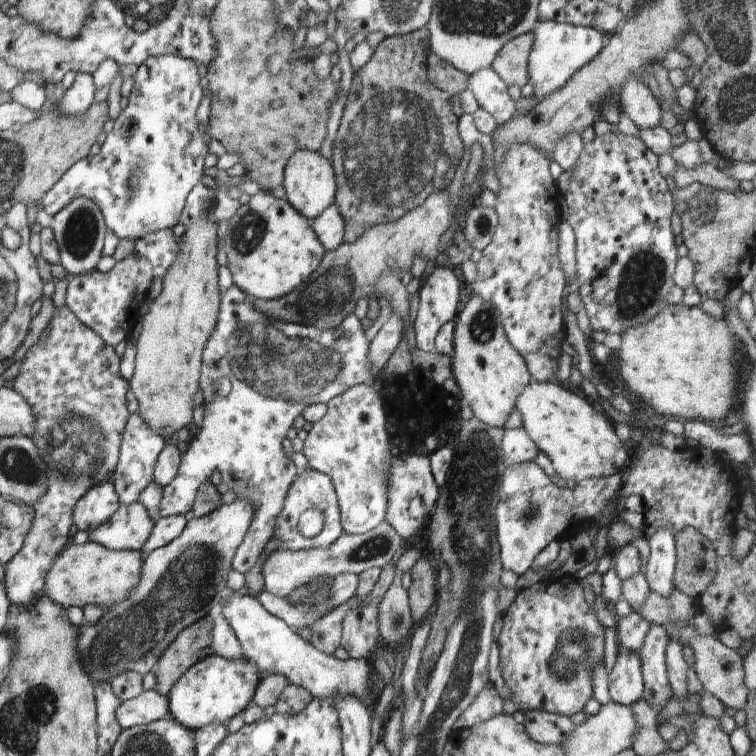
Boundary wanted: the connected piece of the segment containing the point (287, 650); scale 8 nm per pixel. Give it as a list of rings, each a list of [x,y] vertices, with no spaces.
[[[234,592],[230,596],[226,595],[224,600],[222,615],[234,630],[245,659],[256,664],[260,676],[270,672],[280,674],[292,685],[306,688],[313,698],[324,698],[333,702],[334,698],[344,694],[356,696],[365,705],[371,703],[371,660],[356,660],[351,657],[348,660],[338,660],[333,655],[320,652],[316,646],[290,629],[284,620],[269,614],[254,596],[242,596],[239,592]]]

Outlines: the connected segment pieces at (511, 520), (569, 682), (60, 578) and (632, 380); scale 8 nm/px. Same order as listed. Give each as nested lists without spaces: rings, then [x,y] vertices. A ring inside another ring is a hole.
[[[536,462],[512,464],[505,468],[500,478],[500,489],[496,506],[497,540],[500,544],[500,561],[503,569],[516,572],[518,577],[529,570],[534,558],[550,544],[550,542],[569,540],[574,534],[585,531],[590,524],[610,524],[623,510],[620,505],[622,498],[618,498],[618,490],[622,486],[622,475],[591,477],[577,484],[574,490],[558,488],[551,478]]]
[[[559,575],[520,589],[503,617],[502,634],[497,640],[500,647],[499,668],[504,684],[512,692],[512,702],[523,709],[544,710],[568,717],[584,710],[586,703],[593,698],[594,668],[603,663],[606,630],[585,599],[581,575]]]
[[[91,541],[80,545],[69,542],[48,570],[45,595],[61,606],[82,609],[86,604],[96,604],[110,609],[126,600],[128,592],[138,584],[144,555],[142,551],[111,550]]]
[[[666,305],[650,322],[628,328],[622,338],[623,344],[618,350],[622,361],[620,376],[623,376],[626,388],[640,396],[658,415],[712,421],[722,420],[728,414],[738,384],[736,376],[741,366],[740,355],[744,350],[730,332],[725,317],[716,320],[701,306]]]

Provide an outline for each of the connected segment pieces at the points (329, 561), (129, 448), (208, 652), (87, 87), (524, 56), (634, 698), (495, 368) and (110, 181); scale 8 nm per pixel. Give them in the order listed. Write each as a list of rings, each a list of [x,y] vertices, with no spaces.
[[[385,521],[365,534],[352,535],[343,533],[328,548],[310,548],[309,550],[277,550],[274,551],[262,566],[263,588],[274,596],[288,597],[294,590],[314,582],[327,580],[343,573],[360,575],[370,568],[384,568],[392,560],[396,551],[404,547],[403,540],[394,528]]]
[[[137,413],[129,416],[123,433],[119,467],[113,479],[114,489],[121,505],[138,502],[142,490],[153,481],[154,468],[164,446],[166,446],[165,441],[158,434],[154,434]]]
[[[208,616],[188,626],[156,662],[156,686],[153,690],[168,697],[176,682],[200,660],[213,655],[210,644],[213,620]]]
[[[78,74],[74,84],[66,90],[58,102],[60,114],[64,116],[80,116],[95,101],[96,88],[90,74]]]
[[[534,32],[512,38],[512,41],[506,42],[506,46],[498,52],[496,60],[492,62],[492,70],[496,70],[496,74],[508,87],[519,86],[522,89],[529,82],[528,56],[532,52],[532,44]]]
[[[622,651],[609,674],[608,685],[611,701],[616,704],[630,707],[644,696],[641,658],[638,654]]]
[[[471,294],[456,320],[451,358],[453,378],[474,417],[490,427],[503,428],[518,396],[532,382],[526,362],[506,337],[496,306],[480,298],[480,294]]]
[[[163,55],[163,56],[152,56],[144,62],[144,64],[138,67],[136,73],[133,76],[134,86],[132,92],[128,97],[128,104],[126,108],[120,112],[118,118],[116,118],[114,128],[110,134],[105,135],[102,139],[100,150],[96,156],[92,158],[84,158],[84,161],[78,162],[73,165],[64,176],[57,182],[57,184],[48,190],[46,196],[42,201],[42,208],[46,214],[50,214],[53,217],[64,209],[64,206],[68,206],[72,201],[79,197],[86,197],[92,200],[97,206],[100,212],[102,212],[105,224],[107,225],[108,231],[112,232],[119,240],[130,240],[138,241],[140,238],[144,238],[146,234],[157,232],[160,230],[173,229],[174,226],[179,224],[180,216],[184,210],[186,198],[192,191],[192,188],[201,181],[204,173],[205,158],[208,155],[208,146],[203,143],[203,134],[198,130],[198,121],[196,117],[197,109],[200,105],[201,100],[205,95],[205,91],[201,88],[199,81],[197,66],[192,60],[184,59],[175,55]]]

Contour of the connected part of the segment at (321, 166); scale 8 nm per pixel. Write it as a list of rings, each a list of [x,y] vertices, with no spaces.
[[[307,149],[297,150],[288,158],[288,164],[284,170],[284,185],[284,199],[290,202],[296,212],[310,221],[314,221],[314,218],[318,218],[328,206],[334,203],[336,190],[338,190],[331,162],[319,152],[311,152]]]

